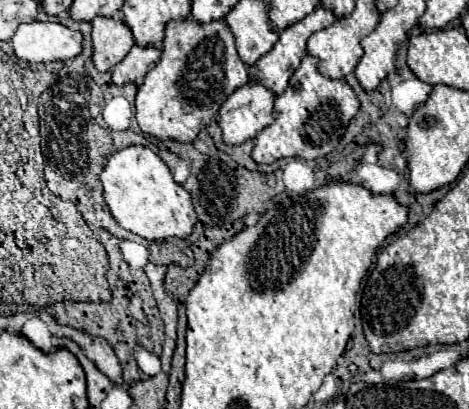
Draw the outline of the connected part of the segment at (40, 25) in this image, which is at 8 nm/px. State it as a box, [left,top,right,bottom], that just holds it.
[10,22,82,62]

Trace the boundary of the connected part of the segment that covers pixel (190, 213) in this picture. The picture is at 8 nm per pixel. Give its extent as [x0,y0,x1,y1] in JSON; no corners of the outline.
[100,146,196,242]

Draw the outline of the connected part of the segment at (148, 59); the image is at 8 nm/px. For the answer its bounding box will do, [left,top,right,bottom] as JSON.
[112,46,160,86]

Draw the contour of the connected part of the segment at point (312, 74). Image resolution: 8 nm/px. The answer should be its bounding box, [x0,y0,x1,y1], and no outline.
[252,56,360,164]

